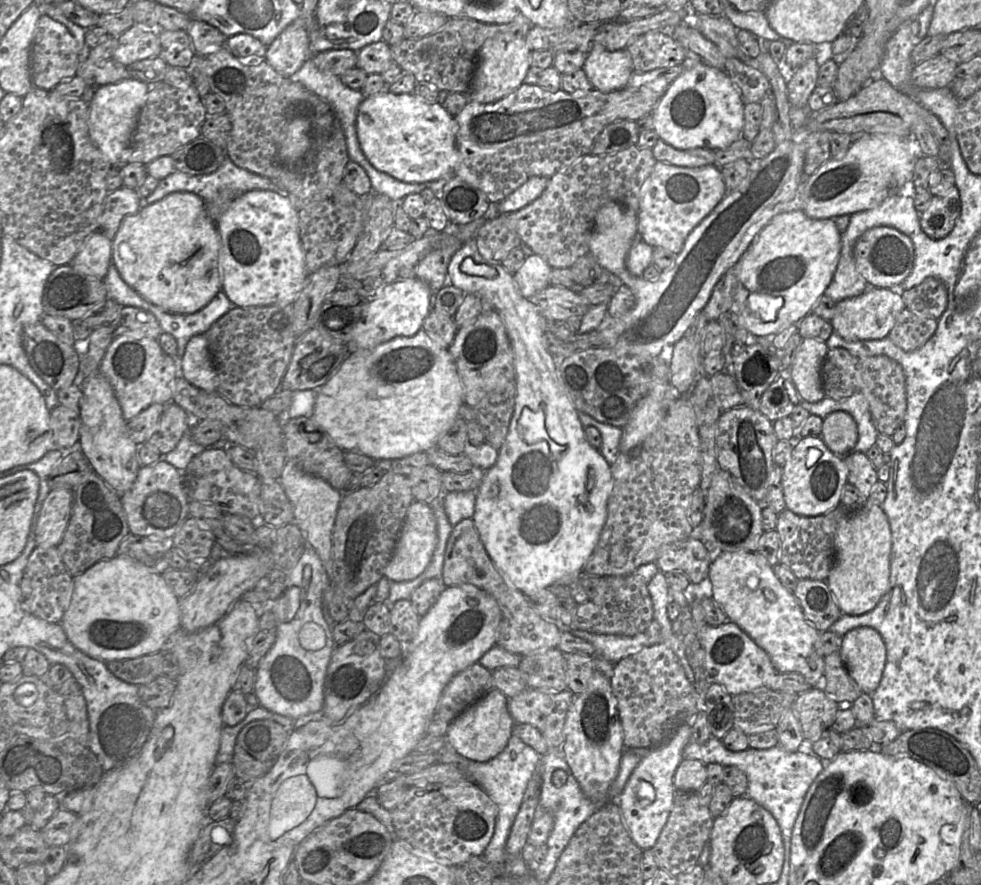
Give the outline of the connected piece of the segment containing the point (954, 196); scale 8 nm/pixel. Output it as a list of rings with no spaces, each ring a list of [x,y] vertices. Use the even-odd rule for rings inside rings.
[[[956,185],[943,197],[933,196],[928,207],[920,213],[923,232],[934,240],[949,235],[961,213],[961,199]]]

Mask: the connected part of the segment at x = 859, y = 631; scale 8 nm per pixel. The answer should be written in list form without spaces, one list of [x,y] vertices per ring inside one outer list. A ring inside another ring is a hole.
[[[861,626],[842,637],[841,659],[863,693],[871,694],[879,686],[886,664],[886,646],[873,628]]]

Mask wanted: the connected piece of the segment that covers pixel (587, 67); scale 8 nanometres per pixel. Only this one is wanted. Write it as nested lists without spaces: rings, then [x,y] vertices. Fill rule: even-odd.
[[[593,49],[583,67],[594,89],[608,93],[627,86],[634,73],[630,53],[624,50]]]

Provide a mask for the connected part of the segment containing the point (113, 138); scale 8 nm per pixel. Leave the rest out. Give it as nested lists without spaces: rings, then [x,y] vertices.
[[[135,78],[96,87],[89,104],[88,128],[93,144],[112,166],[121,165],[121,154],[129,147],[137,126],[139,113],[144,106],[150,86]]]

